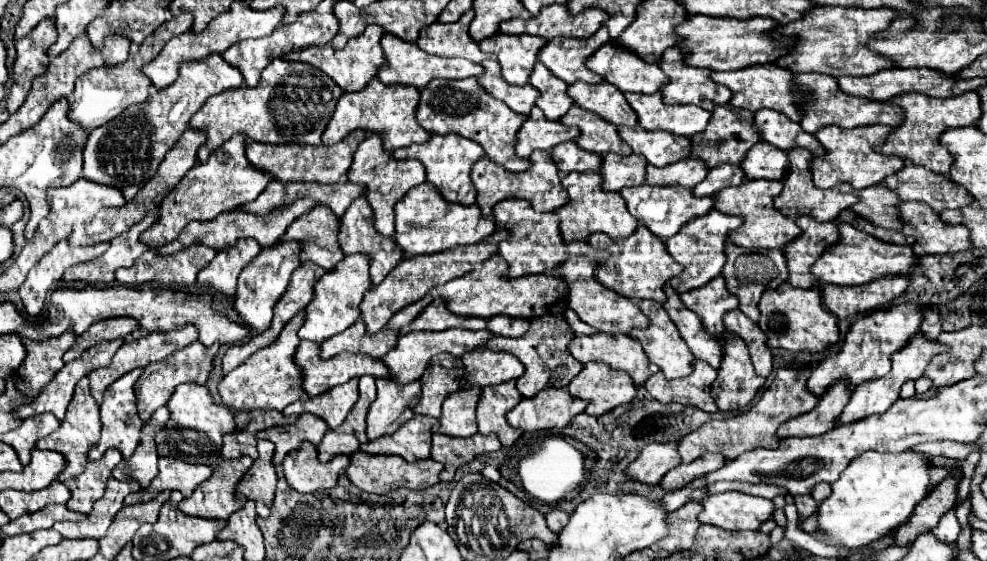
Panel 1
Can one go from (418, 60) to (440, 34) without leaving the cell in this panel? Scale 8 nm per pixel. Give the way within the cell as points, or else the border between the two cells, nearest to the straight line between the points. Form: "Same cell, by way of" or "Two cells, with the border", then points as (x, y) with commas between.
Two cells, with the border (416, 42), (416, 45), (422, 51), (430, 55), (451, 58), (459, 57), (482, 64)

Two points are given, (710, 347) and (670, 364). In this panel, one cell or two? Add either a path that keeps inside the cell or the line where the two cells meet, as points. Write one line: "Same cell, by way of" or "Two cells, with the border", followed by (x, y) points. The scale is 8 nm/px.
Two cells, with the border (663, 307), (681, 333), (682, 339), (684, 339), (690, 351), (694, 354), (695, 360)

